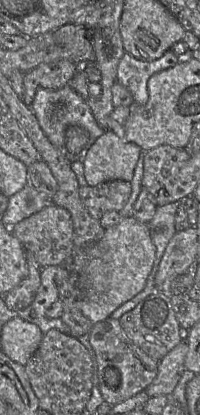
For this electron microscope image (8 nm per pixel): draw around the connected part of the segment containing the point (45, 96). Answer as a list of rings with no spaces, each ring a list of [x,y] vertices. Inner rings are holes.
[[[69,84],[57,90],[39,88],[30,107],[37,117],[39,124],[49,141],[60,149],[65,149],[65,131],[70,125],[79,125],[87,130],[90,135],[91,145],[106,131],[106,129],[102,128],[97,123],[87,102]]]

